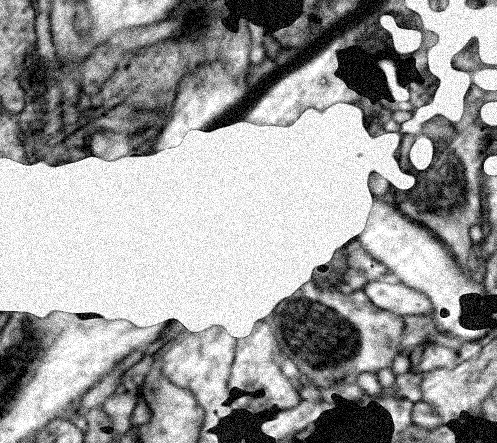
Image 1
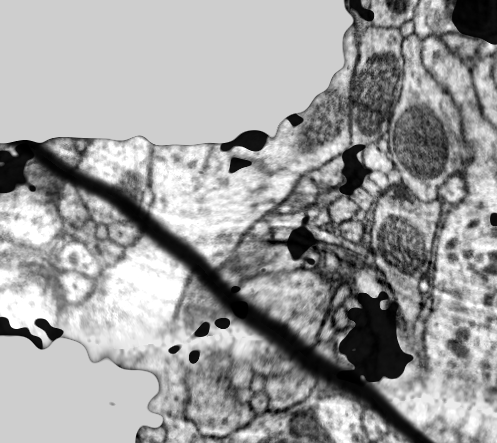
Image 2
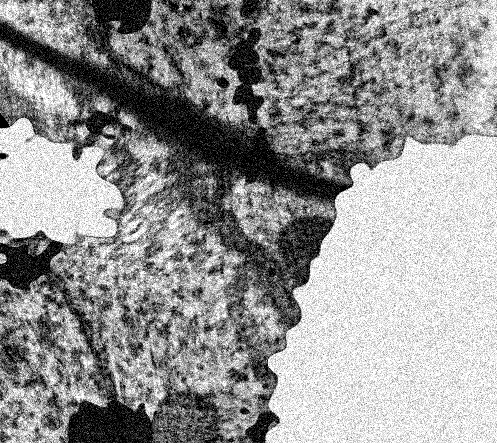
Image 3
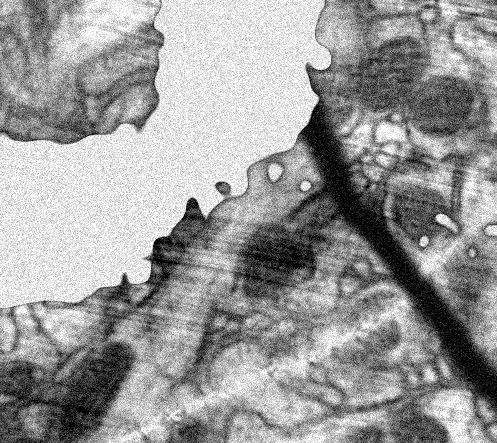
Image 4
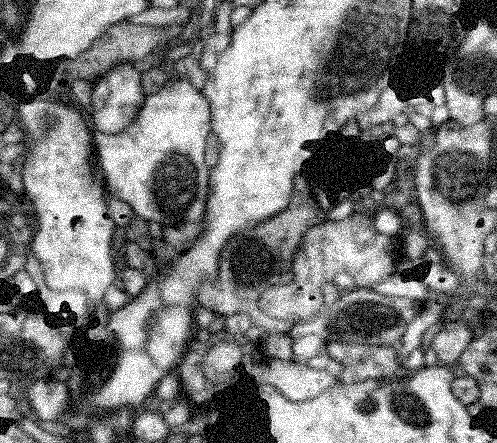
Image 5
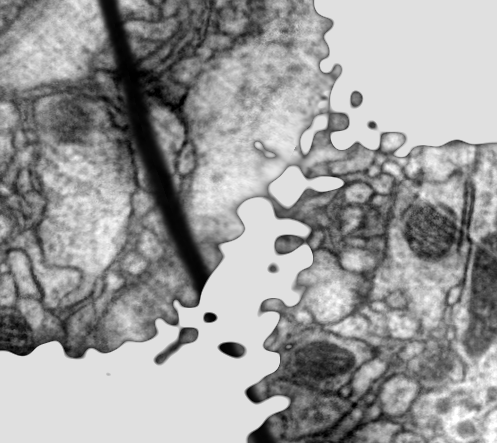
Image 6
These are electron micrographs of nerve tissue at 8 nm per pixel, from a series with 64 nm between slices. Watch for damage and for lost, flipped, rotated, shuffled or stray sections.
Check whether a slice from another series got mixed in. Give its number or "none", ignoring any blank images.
3

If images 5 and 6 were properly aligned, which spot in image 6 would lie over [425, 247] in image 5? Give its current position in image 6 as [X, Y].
[387, 291]

